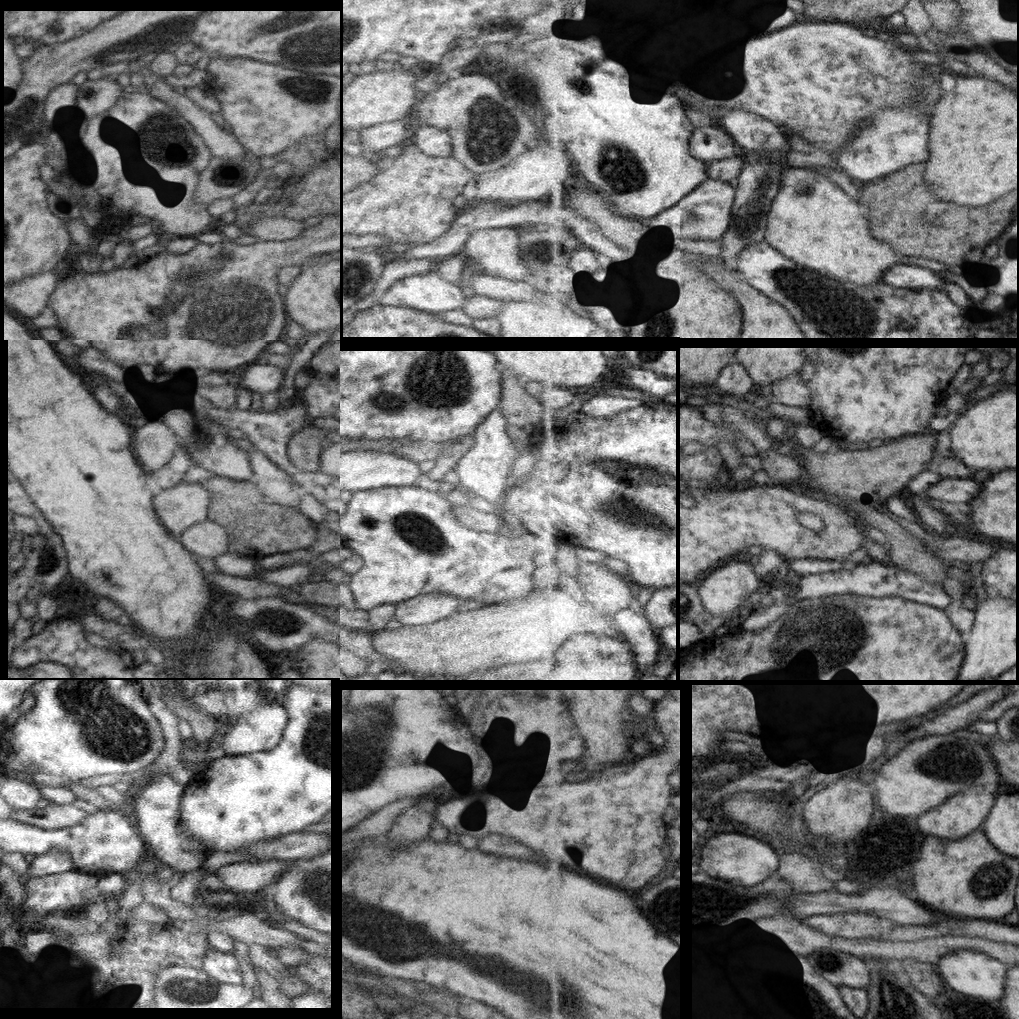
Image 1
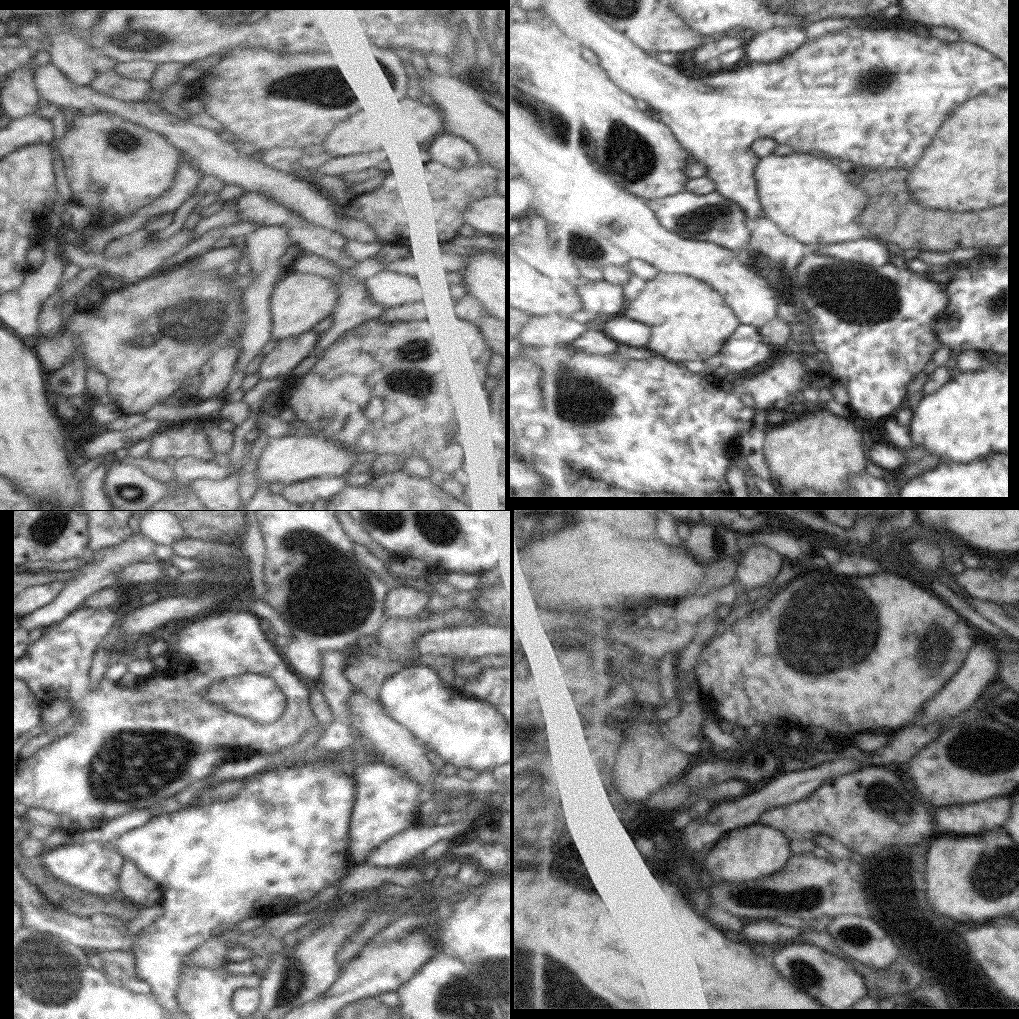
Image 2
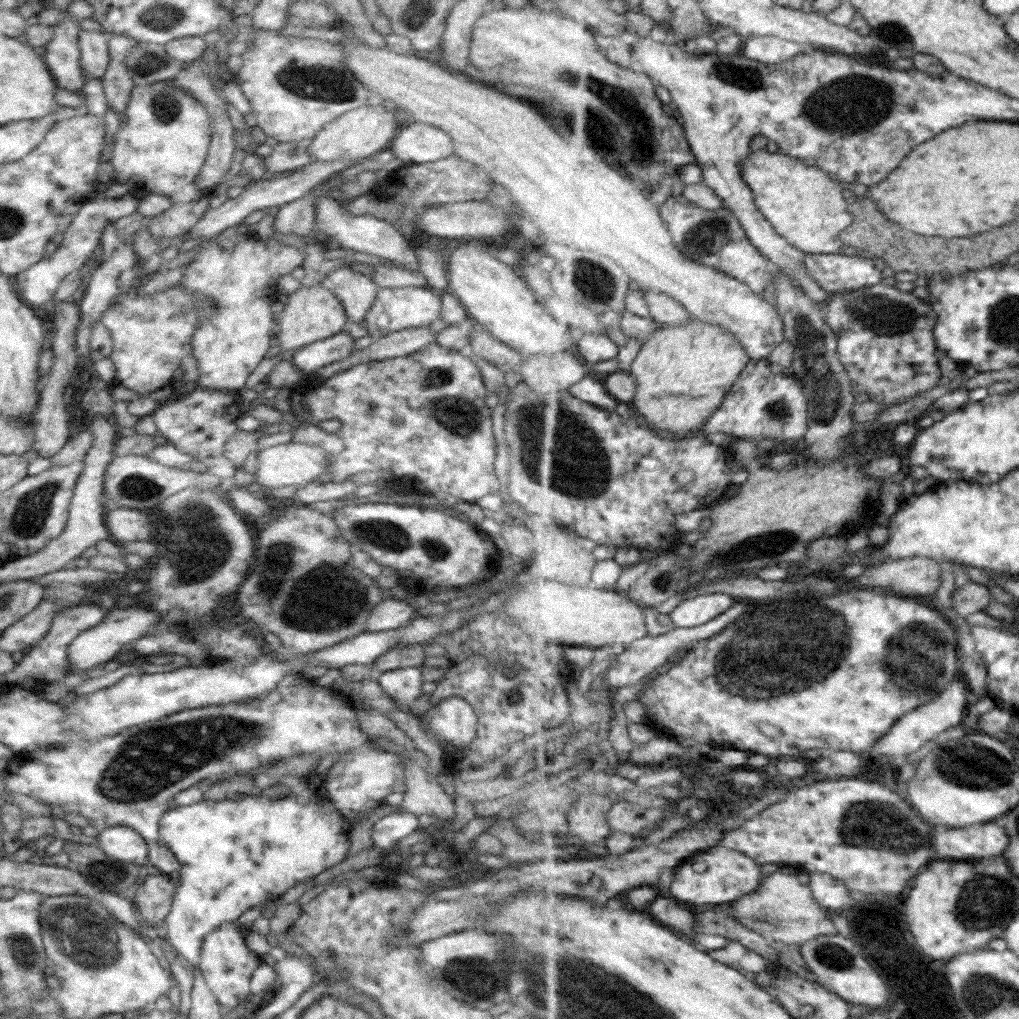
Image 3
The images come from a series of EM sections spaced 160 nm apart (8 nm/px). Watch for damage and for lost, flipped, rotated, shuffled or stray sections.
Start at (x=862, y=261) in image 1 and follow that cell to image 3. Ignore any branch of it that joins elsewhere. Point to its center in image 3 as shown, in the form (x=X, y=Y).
(x=810, y=210)

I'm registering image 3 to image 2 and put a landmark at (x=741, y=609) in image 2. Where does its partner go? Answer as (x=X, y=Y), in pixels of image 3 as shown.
(x=675, y=649)

